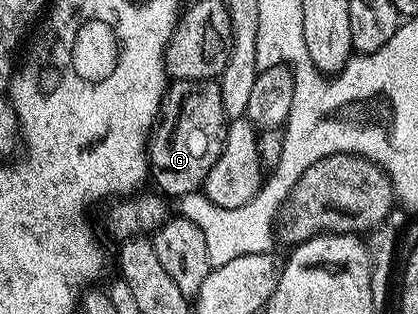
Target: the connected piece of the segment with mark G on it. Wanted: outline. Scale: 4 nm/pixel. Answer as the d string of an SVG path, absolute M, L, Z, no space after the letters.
M174 80L166 88L159 120L147 146L151 181L158 185L154 186L169 199L198 192L223 151L226 128L223 95L216 80Z

